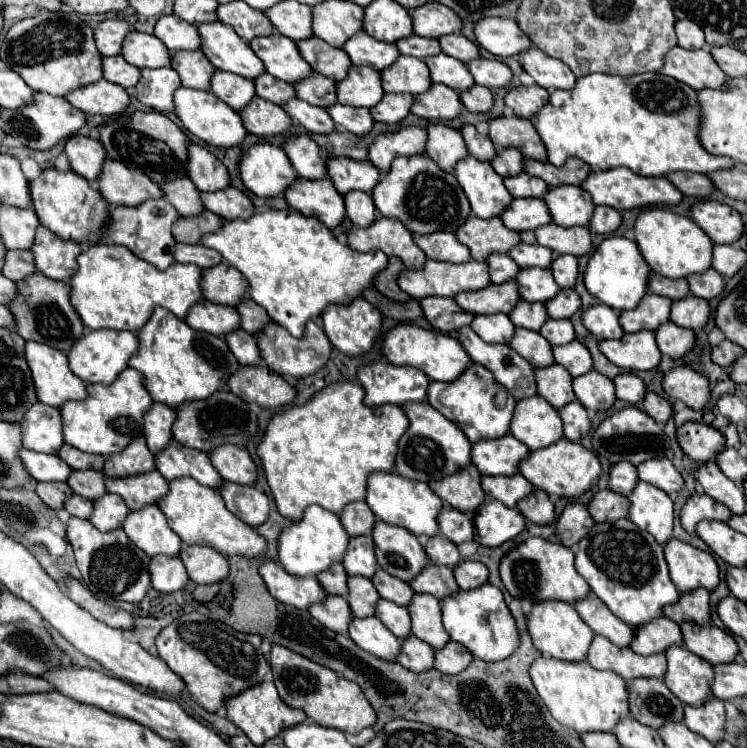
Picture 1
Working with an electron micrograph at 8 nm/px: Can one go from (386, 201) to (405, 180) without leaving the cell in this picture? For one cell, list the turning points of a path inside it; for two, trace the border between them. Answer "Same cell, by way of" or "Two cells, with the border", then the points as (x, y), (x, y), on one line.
Same cell, by way of (398, 190)

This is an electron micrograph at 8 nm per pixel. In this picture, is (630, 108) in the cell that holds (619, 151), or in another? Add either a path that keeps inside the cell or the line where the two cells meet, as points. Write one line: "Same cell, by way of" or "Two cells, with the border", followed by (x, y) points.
Same cell, by way of (632, 151), (632, 131)

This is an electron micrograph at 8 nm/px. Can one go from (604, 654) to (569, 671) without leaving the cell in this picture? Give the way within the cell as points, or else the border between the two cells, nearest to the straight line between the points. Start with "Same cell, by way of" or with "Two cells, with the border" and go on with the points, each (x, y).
Two cells, with the border (586, 661), (597, 670), (615, 672), (615, 674), (624, 678), (625, 682), (628, 683)

